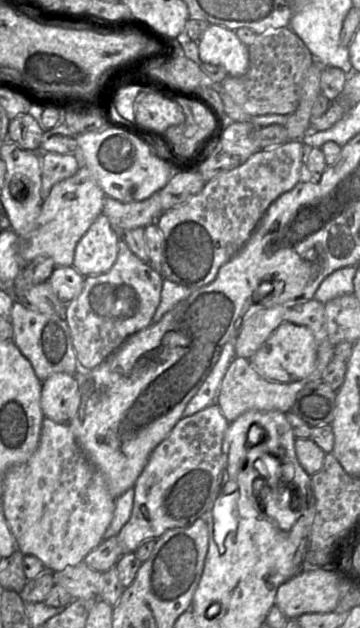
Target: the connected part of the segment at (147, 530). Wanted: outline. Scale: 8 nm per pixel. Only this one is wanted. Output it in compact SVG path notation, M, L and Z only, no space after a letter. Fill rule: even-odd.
M214 402L199 412L182 417L167 437L152 451L148 462L134 485L134 503L131 516L117 539L122 553L133 553L148 539L158 539L174 528L191 526L206 511L211 510L221 492L226 477L226 457L222 445L229 421Z

